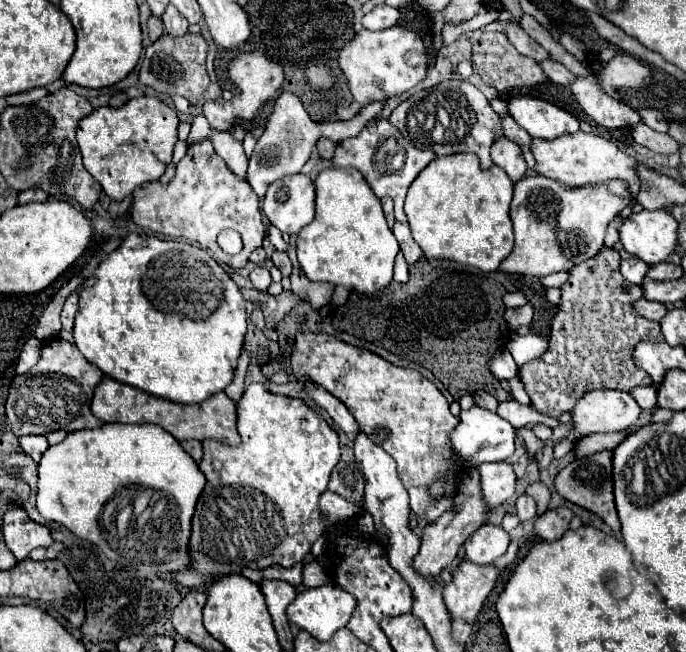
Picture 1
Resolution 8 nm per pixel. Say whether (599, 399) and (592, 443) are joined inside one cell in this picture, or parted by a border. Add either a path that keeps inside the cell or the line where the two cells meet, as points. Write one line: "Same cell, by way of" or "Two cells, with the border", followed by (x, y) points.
Two cells, with the border (572, 452), (574, 444), (577, 443), (579, 439), (588, 436), (588, 434), (612, 433), (627, 430)

